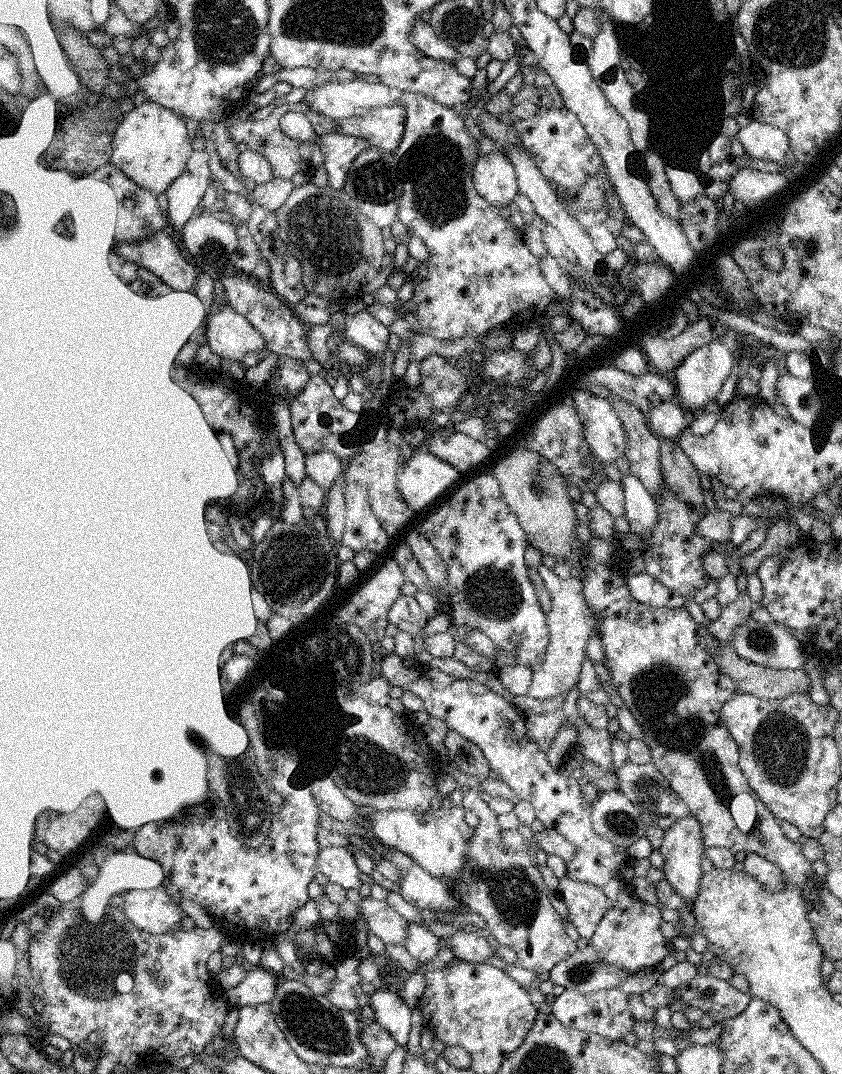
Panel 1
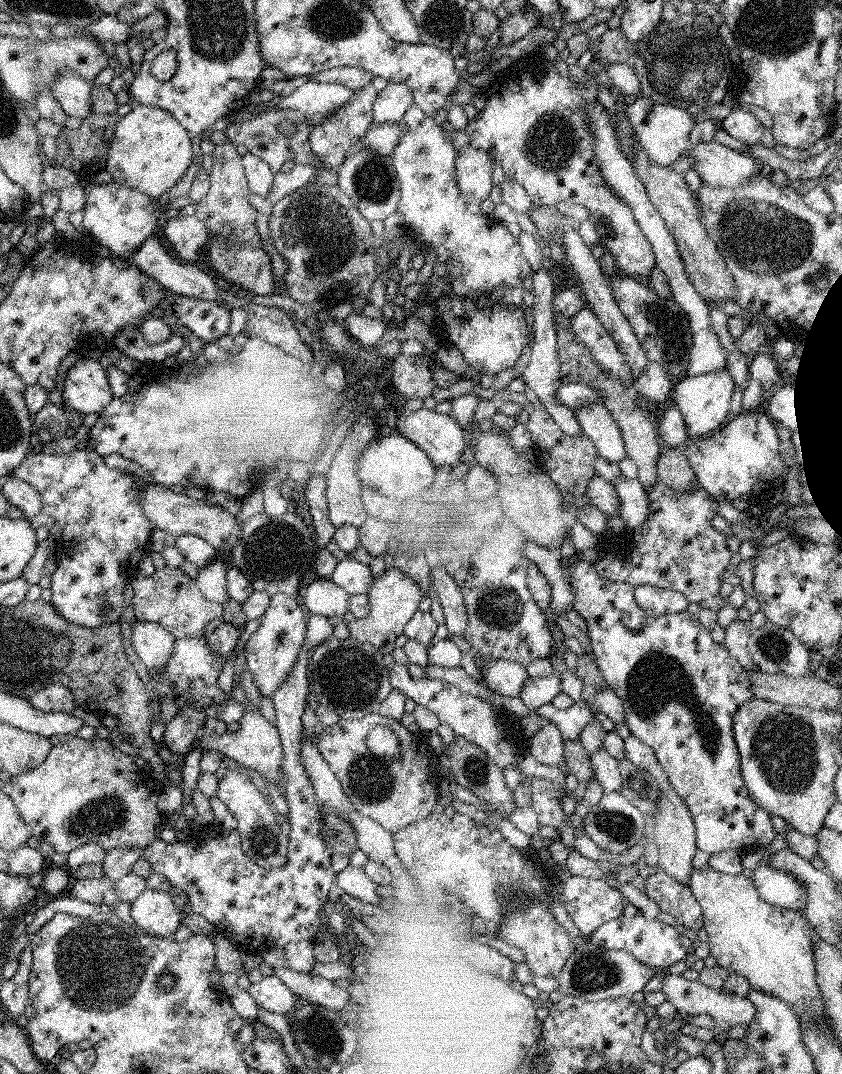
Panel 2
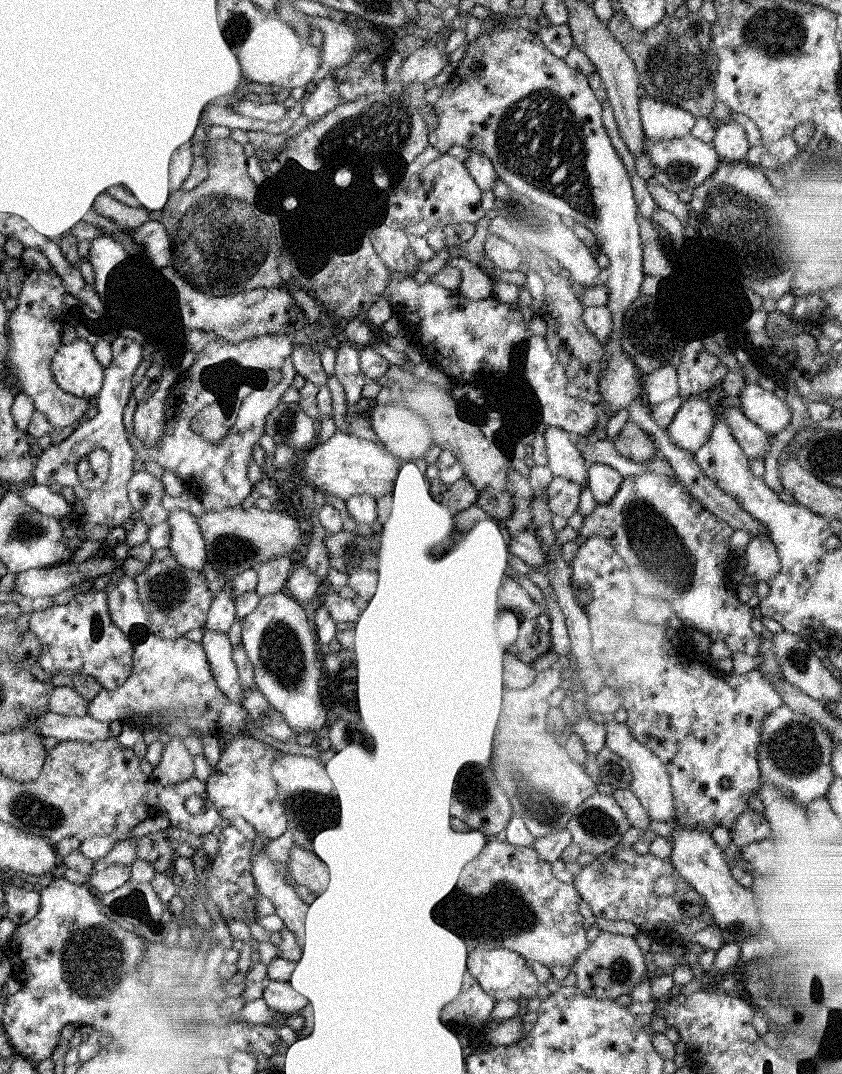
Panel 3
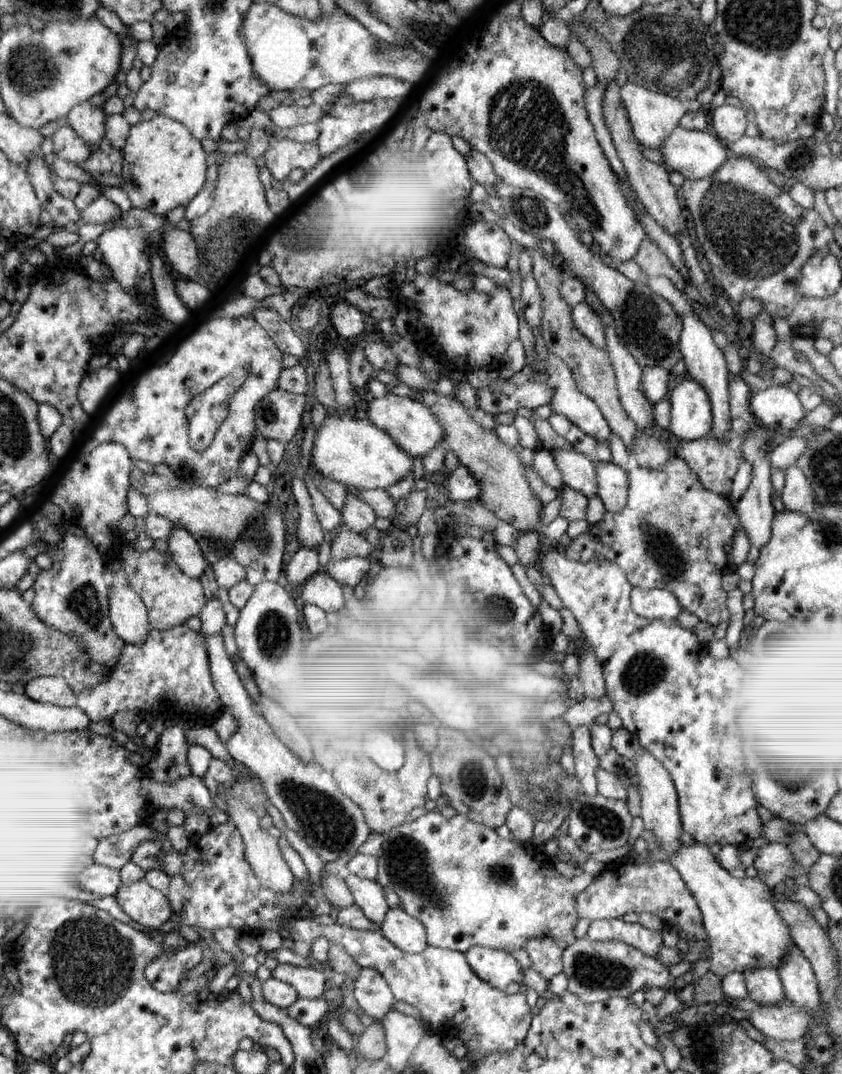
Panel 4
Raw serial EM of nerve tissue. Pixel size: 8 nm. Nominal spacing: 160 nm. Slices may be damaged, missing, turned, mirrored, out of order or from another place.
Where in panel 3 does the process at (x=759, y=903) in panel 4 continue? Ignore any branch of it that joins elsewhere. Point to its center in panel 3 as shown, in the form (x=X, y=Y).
(x=703, y=864)

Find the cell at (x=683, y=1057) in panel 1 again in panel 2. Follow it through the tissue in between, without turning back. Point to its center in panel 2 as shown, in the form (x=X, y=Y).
(x=692, y=1073)

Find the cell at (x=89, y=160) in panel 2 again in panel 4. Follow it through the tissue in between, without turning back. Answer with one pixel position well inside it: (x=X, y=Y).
(x=106, y=166)

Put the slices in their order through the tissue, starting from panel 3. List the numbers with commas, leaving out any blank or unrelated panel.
3, 4, 2, 1

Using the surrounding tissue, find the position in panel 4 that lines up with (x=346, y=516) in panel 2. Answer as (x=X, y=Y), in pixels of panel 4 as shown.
(x=334, y=505)

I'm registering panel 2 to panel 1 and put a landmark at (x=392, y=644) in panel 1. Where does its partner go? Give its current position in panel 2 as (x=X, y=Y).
(x=405, y=658)

